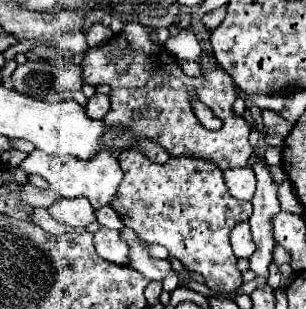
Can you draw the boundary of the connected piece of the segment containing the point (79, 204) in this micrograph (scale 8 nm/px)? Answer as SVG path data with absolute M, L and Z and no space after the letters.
M85 197L59 198L51 208L49 208L51 216L57 218L63 224L69 224L73 228L85 228L87 224L95 222L95 210L89 204L89 200Z

